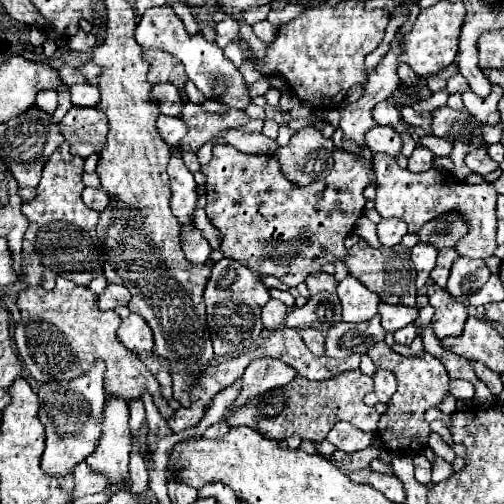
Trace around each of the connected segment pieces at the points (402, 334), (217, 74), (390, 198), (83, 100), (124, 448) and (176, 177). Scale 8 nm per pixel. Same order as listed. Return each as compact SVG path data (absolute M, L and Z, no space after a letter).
M409 324L409 326L401 328L401 330L397 330L393 336L395 336L395 340L397 340L399 344L409 346L409 344L413 342L413 338L417 336L417 328L415 328L415 324Z
M169 4L147 10L137 24L135 38L137 38L139 46L145 50L155 48L155 50L163 50L163 52L177 56L183 62L189 80L199 88L199 92L205 98L209 98L209 100L219 98L219 102L223 102L231 108L237 108L237 110L245 110L249 106L249 102L251 102L249 86L245 84L241 72L233 66L231 60L225 58L223 50L215 42L207 42L201 34L197 34L197 36L187 34L181 18L173 12L173 8Z
M375 154L373 156L373 170L377 176L377 198L375 208L383 218L401 218L409 234L417 234L421 226L429 220L435 220L447 212L457 212L463 216L465 224L469 226L469 232L455 244L455 250L461 256L467 258L487 258L493 256L493 250L497 248L495 242L495 200L497 192L493 184L465 184L457 180L453 174L447 174L443 170L427 170L413 174L405 168L401 168L393 156L389 154Z
M75 84L71 86L71 102L75 106L93 108L99 104L99 90L93 84Z
M107 394L105 400L105 408L103 408L103 432L101 432L101 440L99 446L95 448L95 454L87 456L87 464L105 474L113 484L105 490L109 496L113 496L115 492L121 490L121 482L127 478L129 474L129 452L131 452L131 432L129 432L129 408L127 402L115 394Z
M177 148L171 150L171 160L167 166L169 174L169 186L171 186L171 212L179 218L181 224L191 224L189 216L195 210L197 202L197 184L193 180L193 174L187 170L187 166L181 160L181 152Z

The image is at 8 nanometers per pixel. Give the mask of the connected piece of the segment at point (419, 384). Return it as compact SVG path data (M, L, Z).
M377 342L369 348L369 356L375 362L377 368L391 370L399 382L399 388L391 402L387 404L387 412L379 420L379 430L377 436L383 440L383 446L393 452L395 456L411 456L419 454L427 446L427 438L431 434L429 424L423 420L427 408L439 406L443 400L443 394L449 390L449 374L441 360L437 360L431 354L421 354L421 356L401 356L395 354L385 342Z

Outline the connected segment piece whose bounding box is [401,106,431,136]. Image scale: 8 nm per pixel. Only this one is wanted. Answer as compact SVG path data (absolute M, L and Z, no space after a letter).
M411 106L401 108L401 116L411 126L421 126L427 136L431 136L431 112L415 112Z

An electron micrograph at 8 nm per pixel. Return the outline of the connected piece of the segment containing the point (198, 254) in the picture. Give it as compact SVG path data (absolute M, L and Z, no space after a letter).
M181 226L181 248L191 264L205 264L211 254L209 242L195 226Z

